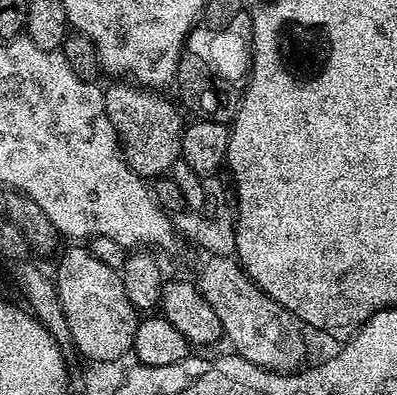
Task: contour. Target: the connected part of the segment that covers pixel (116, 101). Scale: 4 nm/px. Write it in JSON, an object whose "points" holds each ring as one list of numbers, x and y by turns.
{"points":[[112,82,109,88,103,89,103,93,106,114,116,131,124,161,139,176,163,177,181,159,180,137,186,127,185,121,180,121,181,109,176,109,159,91,135,82]]}

